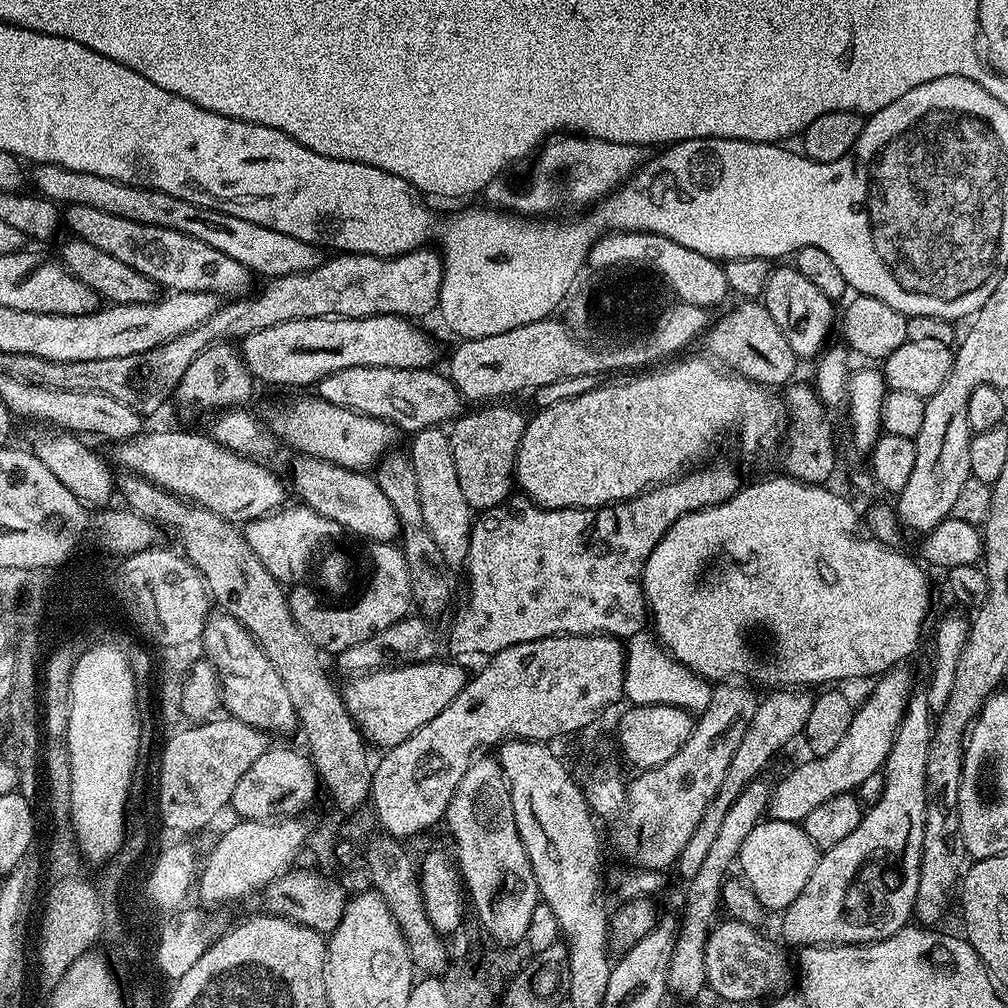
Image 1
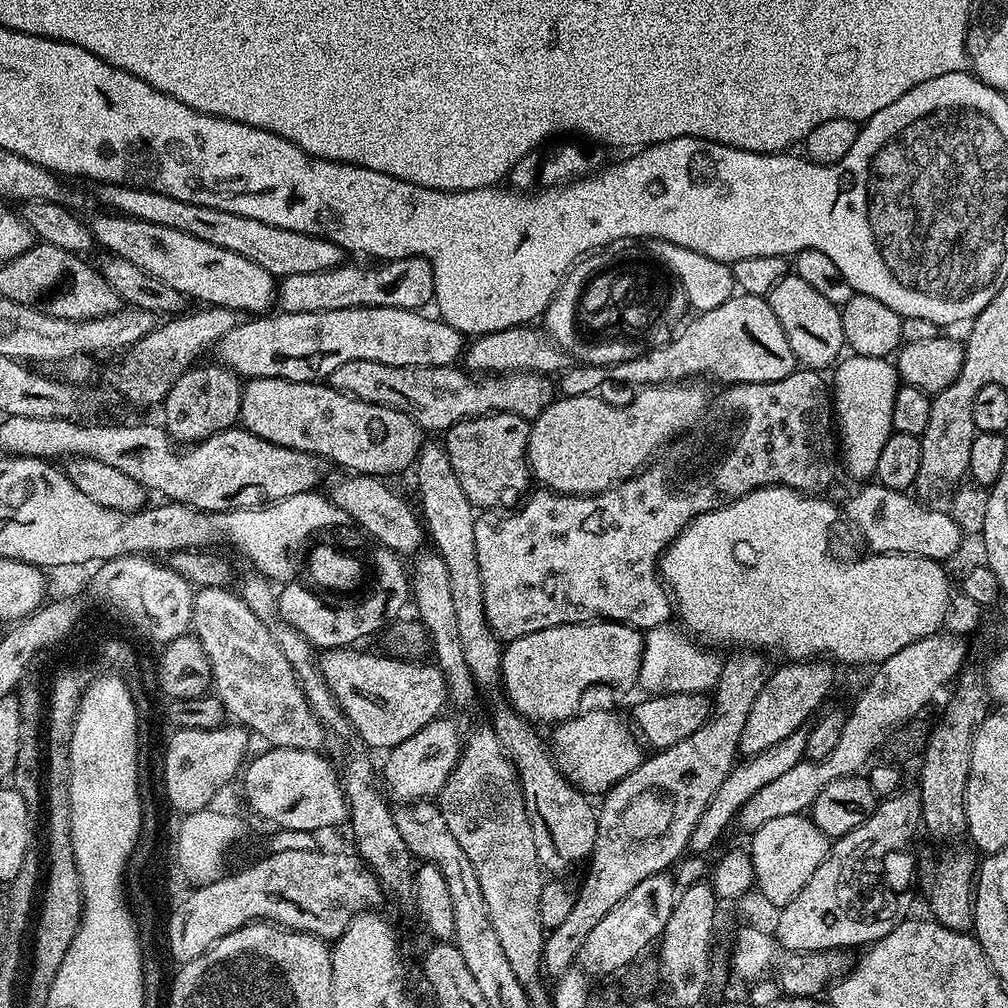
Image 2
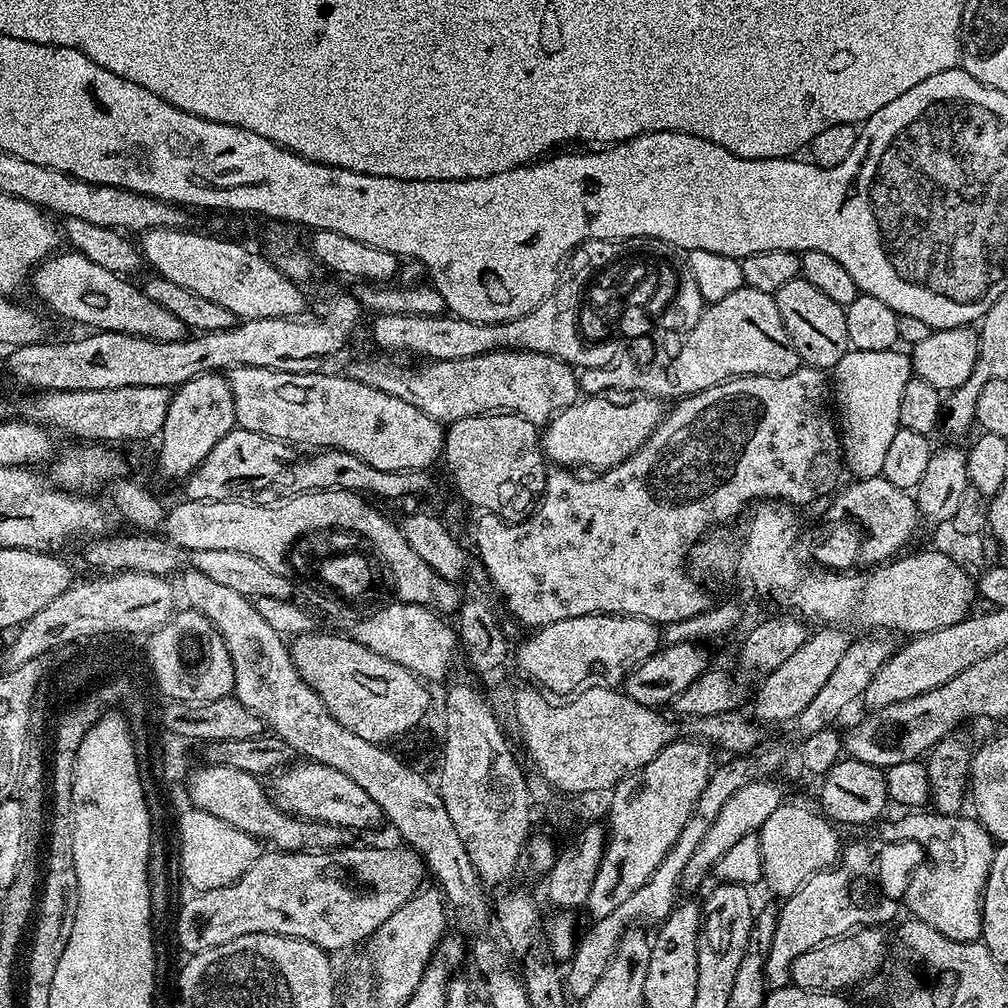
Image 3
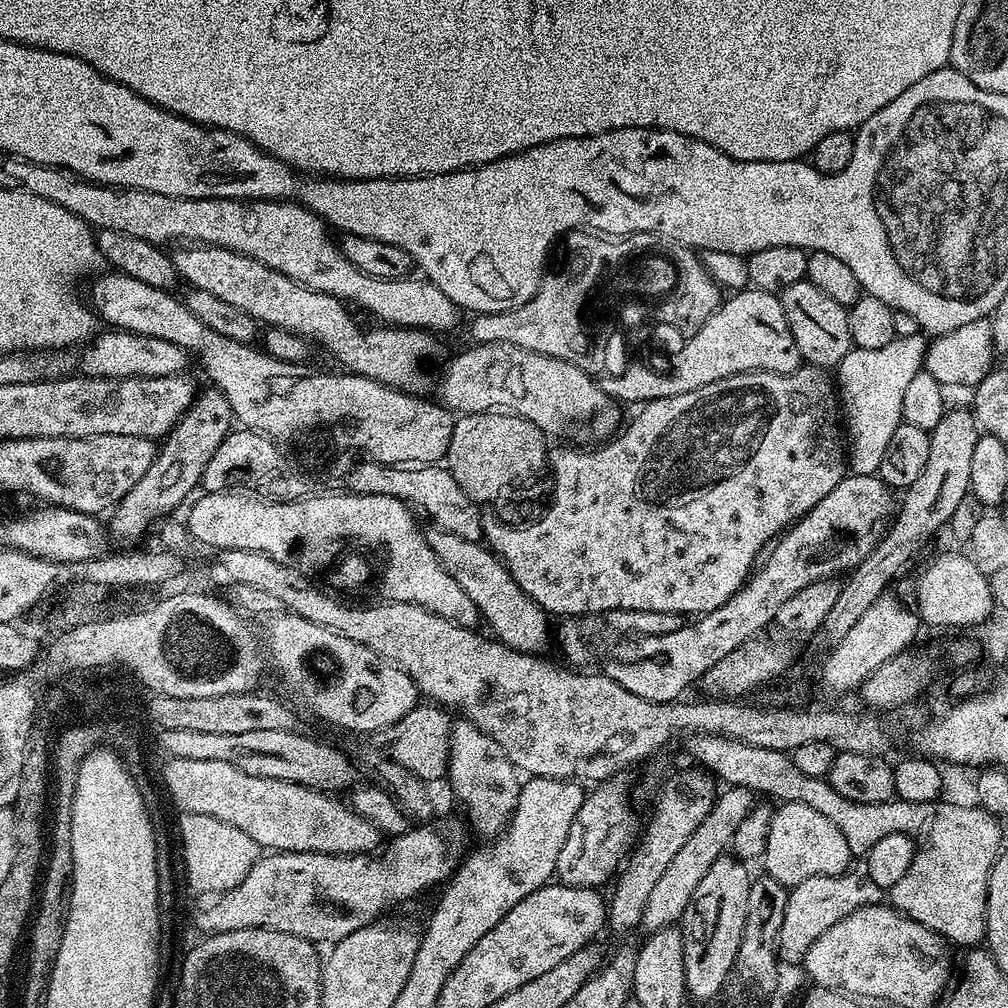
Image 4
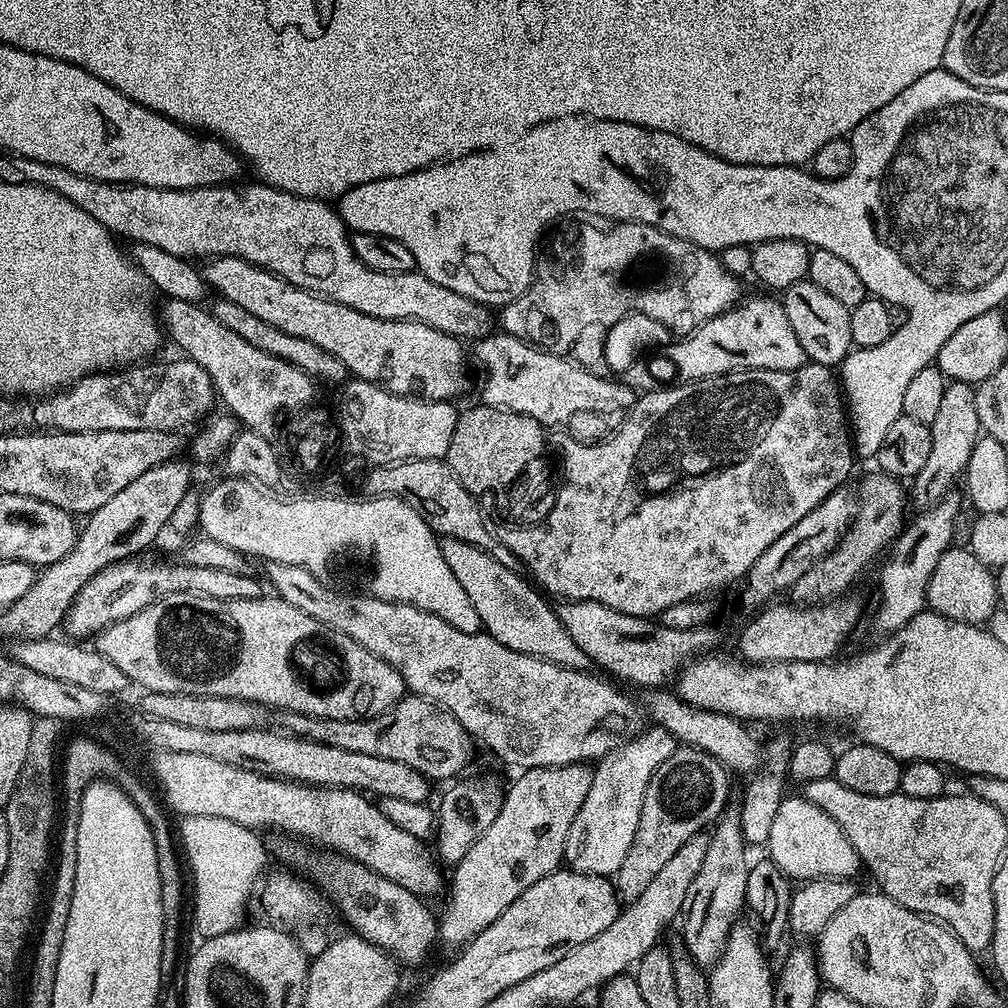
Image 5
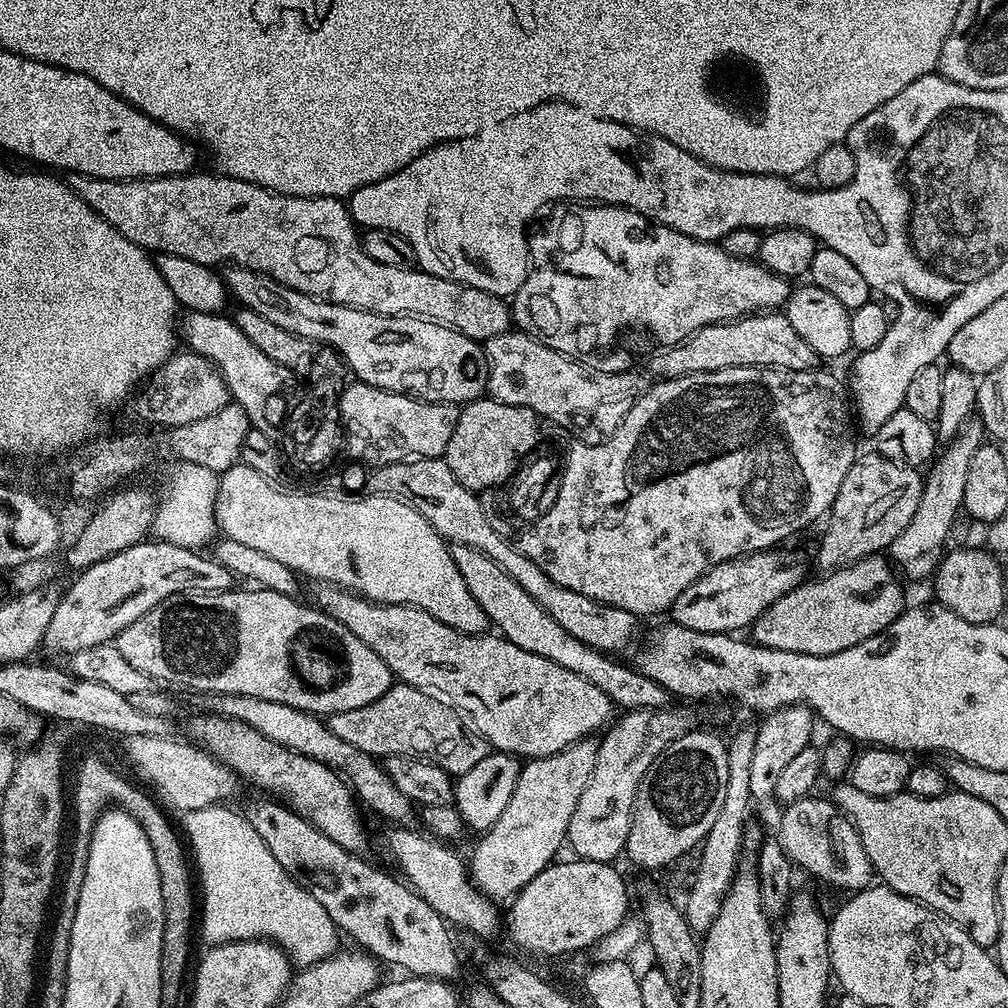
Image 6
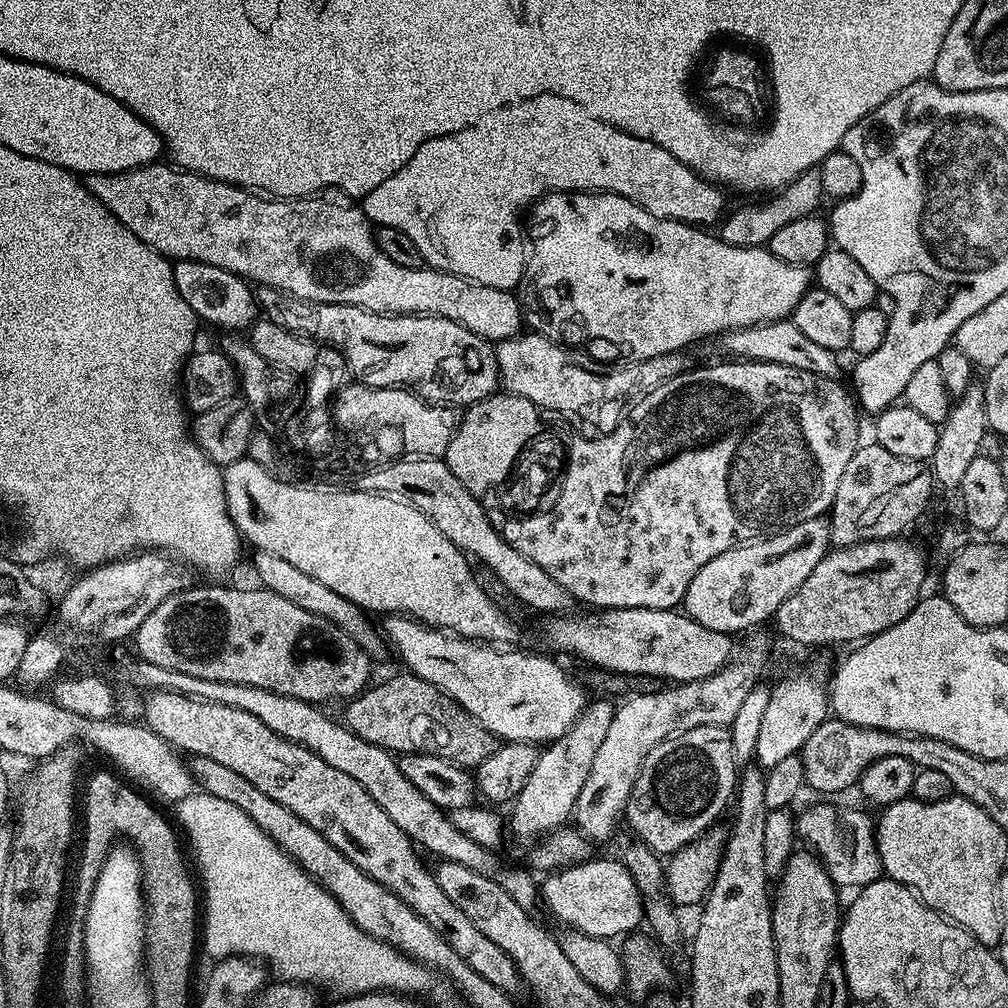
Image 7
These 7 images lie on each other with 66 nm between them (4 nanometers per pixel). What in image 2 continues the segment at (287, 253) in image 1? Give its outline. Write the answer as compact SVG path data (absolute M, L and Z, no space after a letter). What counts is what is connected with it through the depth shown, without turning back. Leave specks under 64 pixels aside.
M99 183L95 188L99 200L113 211L148 221L156 225L170 227L210 244L232 250L266 269L277 278L294 274L318 273L322 270L339 267L345 261L343 248L328 239L314 235L299 234L297 231L282 230L244 215L236 215L230 211L220 211L216 207L206 207L198 203L182 202L158 191L148 188L134 188L125 184Z

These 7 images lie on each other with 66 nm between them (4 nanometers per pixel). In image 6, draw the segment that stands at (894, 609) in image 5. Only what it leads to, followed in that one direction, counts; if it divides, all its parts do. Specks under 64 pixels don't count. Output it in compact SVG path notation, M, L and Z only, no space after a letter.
M971 418L965 422L960 432L953 437L947 447L939 453L935 463L931 465L932 473L927 473L923 481L924 489L914 518L890 547L891 563L895 565L899 575L905 581L920 580L923 576L931 577L935 573L946 552L944 549L946 534L949 533L950 526L953 525L956 516L962 512L964 506L966 474L970 471L970 458L974 458L974 450L978 450L978 446L985 443L985 440L983 424L979 419Z

